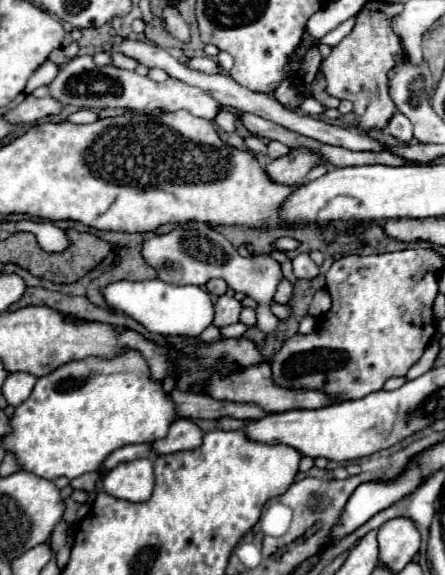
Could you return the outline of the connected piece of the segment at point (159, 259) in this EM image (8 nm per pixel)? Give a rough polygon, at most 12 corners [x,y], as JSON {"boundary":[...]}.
{"boundary":[[212,227],[144,241],[144,259],[172,285],[220,277],[252,297],[258,327],[270,311],[280,263],[240,257]]}

